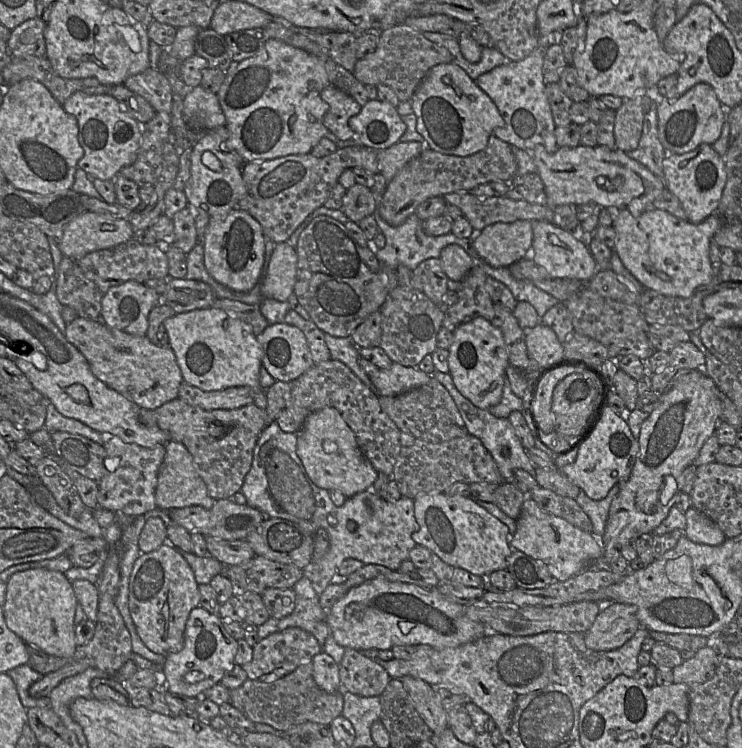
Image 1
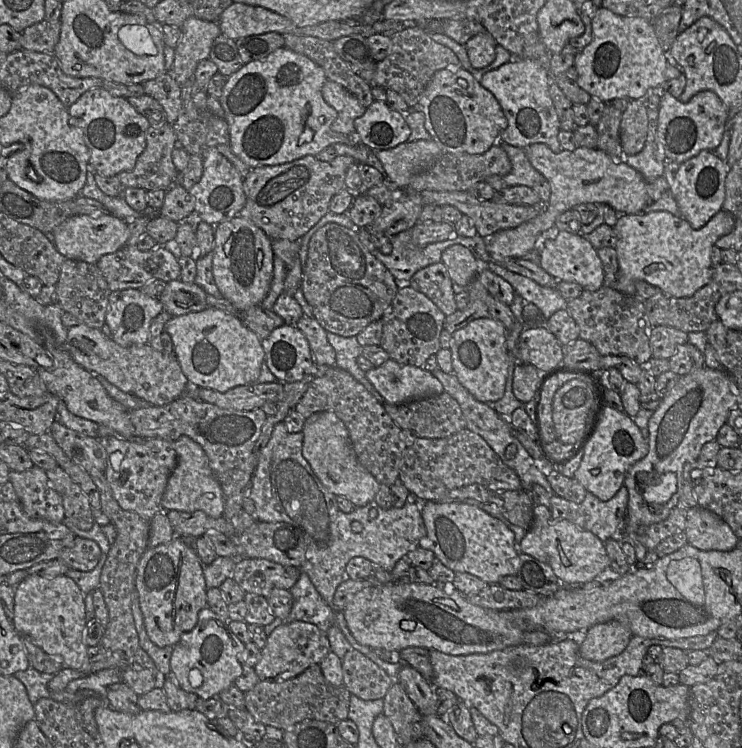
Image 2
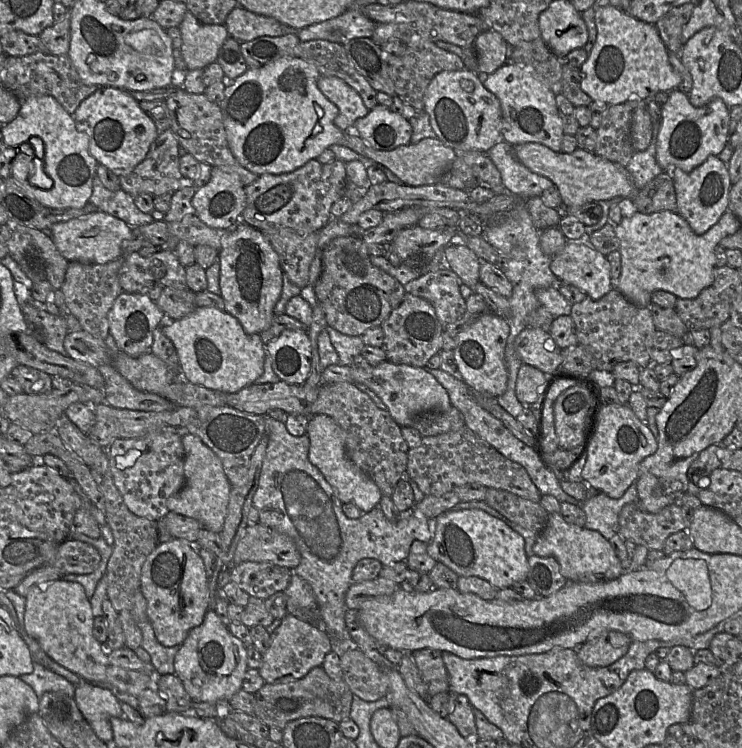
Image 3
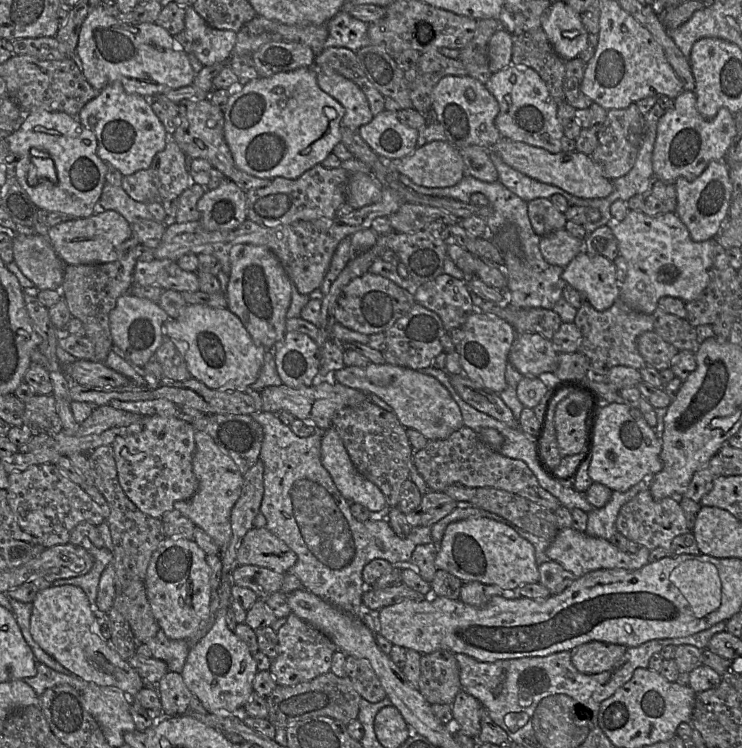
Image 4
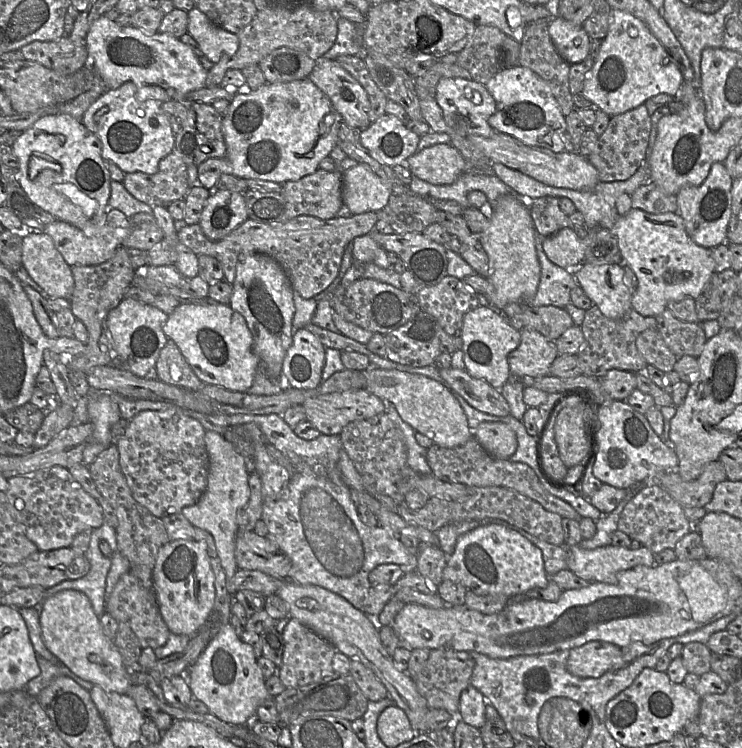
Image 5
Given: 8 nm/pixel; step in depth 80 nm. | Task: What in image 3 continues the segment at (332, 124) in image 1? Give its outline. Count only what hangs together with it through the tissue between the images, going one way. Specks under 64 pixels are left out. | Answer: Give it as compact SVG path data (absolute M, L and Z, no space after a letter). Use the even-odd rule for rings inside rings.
M321 75L318 88L330 102L337 106L339 113L334 124L341 130L352 130L355 121L369 112L360 95L338 77Z

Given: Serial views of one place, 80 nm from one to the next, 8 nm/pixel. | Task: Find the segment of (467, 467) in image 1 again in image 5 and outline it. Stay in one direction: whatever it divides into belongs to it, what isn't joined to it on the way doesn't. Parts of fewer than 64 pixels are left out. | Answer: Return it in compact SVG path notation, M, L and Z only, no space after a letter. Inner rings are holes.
M474 436L465 444L454 448L444 448L433 444L427 448L426 461L431 469L431 474L441 480L458 482L467 487L507 487L535 500L546 510L557 513L563 518L578 521L582 518L569 503L546 491L539 477L529 465L509 459L497 459L491 456Z

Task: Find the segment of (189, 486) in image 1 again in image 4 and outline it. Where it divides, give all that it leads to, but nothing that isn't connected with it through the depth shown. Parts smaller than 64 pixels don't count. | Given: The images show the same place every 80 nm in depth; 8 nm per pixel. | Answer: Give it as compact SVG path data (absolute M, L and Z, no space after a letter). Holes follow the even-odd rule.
M196 430L194 438L192 468L198 481L198 489L191 498L176 501L174 509L189 518L195 526L203 529L222 548L228 545L231 539L230 515L241 494L243 475L232 458L221 451L210 435L202 430Z

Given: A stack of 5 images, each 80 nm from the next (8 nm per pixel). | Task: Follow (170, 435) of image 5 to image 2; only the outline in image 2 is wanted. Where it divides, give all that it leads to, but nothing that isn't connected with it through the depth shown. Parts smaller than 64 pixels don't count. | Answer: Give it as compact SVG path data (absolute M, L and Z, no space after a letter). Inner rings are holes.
M111 435L104 440L105 477L113 497L122 509L135 512L148 521L163 512L161 499L168 478L177 465L174 442L161 438L124 439L118 435Z

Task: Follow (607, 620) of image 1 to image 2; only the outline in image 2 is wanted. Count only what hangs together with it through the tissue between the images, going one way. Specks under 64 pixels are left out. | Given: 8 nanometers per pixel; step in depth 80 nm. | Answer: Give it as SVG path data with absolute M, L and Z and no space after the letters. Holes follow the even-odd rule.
M617 620L597 623L579 638L580 654L584 659L602 662L622 653L633 633Z

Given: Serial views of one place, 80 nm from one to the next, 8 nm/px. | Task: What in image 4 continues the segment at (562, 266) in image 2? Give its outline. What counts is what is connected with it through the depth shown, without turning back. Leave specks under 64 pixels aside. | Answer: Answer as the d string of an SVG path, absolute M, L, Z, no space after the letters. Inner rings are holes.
M580 252L563 268L562 278L577 291L585 295L587 301L598 311L609 309L620 299L620 285L616 279L616 268L613 261L602 256L591 256Z

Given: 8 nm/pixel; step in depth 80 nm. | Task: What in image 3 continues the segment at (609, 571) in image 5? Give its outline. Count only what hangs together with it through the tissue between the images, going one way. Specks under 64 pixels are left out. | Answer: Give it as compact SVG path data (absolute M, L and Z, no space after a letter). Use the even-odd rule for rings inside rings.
M549 513L547 525L538 533L532 551L540 557L555 558L560 565L562 575L568 579L568 582L598 582L617 578L629 570L645 567L649 549L637 545L633 558L623 566L609 540L601 533L571 524L561 514Z

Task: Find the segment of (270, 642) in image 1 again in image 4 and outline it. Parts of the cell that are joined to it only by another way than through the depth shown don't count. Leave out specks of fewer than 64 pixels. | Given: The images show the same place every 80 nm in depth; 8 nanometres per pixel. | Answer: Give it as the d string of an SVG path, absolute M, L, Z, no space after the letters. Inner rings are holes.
M293 612L286 617L286 623L276 632L278 637L277 655L272 660L269 672L277 686L291 686L310 681L330 672L336 645L319 630L306 623Z

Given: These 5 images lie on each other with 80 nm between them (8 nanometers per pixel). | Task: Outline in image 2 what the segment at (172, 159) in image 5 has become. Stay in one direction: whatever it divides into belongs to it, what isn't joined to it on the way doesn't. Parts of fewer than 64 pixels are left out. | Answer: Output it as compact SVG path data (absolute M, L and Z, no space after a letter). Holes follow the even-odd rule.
M168 123L150 126L145 149L137 158L134 168L116 177L125 188L166 191L179 182L180 173L172 161L172 151L176 147L177 138Z

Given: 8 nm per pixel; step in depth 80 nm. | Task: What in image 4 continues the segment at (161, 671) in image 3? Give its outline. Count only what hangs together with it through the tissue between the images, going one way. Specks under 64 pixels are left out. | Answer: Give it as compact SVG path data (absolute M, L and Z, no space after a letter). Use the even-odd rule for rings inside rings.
M160 629L145 645L151 650L154 659L166 663L168 672L182 672L189 652L186 640L170 640Z

